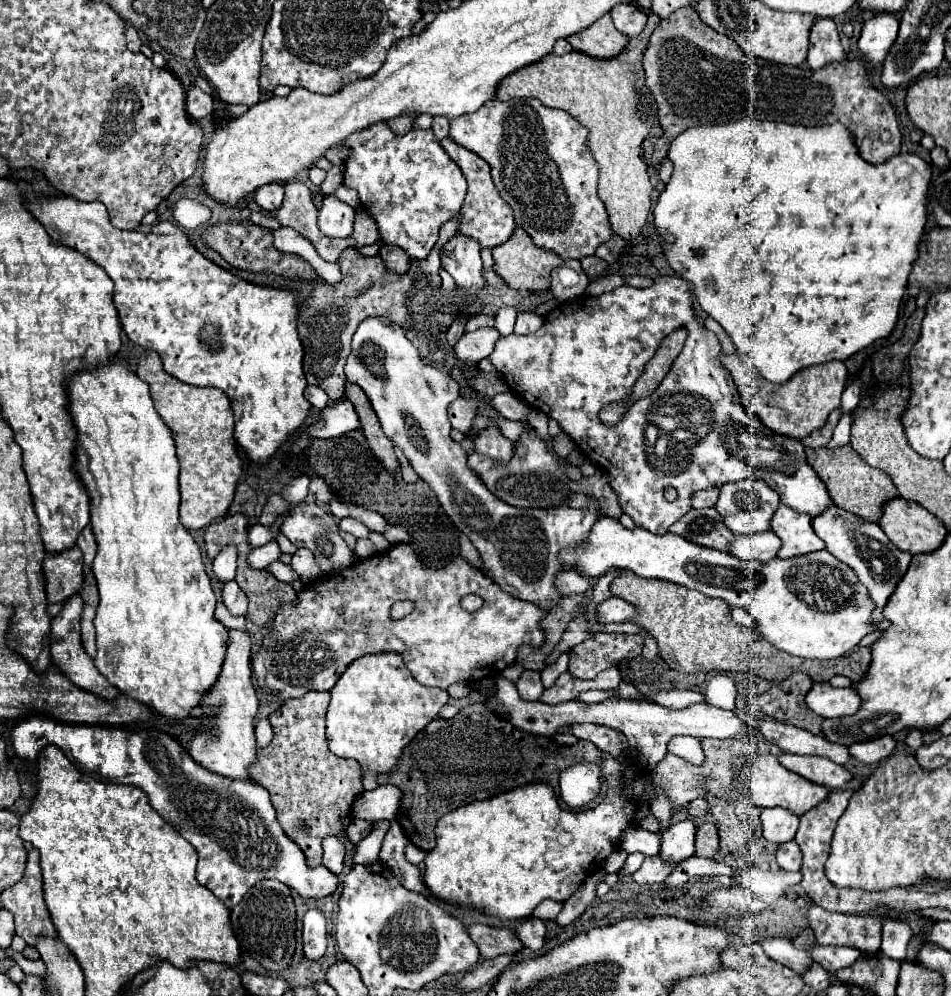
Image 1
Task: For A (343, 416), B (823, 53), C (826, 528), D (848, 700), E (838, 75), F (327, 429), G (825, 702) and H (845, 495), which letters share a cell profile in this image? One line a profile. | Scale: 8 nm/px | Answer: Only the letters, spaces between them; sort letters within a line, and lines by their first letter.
A F
B
C
D G
E
H

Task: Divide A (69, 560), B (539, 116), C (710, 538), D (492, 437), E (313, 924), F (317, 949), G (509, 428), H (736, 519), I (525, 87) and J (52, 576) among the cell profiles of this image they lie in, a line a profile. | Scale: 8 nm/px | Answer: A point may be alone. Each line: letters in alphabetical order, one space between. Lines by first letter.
A J
B
C
D
E F
G
H
I

